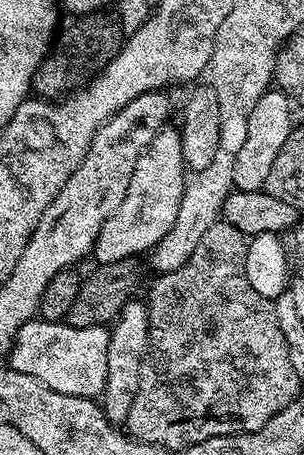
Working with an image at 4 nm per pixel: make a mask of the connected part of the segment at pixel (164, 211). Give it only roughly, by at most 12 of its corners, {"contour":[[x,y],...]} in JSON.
{"contour":[[180,132],[142,153],[94,250],[103,265],[151,252],[185,180]]}

